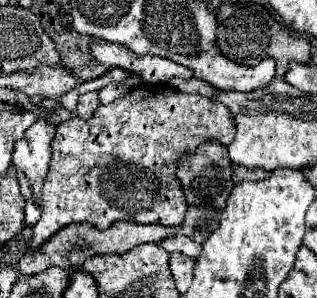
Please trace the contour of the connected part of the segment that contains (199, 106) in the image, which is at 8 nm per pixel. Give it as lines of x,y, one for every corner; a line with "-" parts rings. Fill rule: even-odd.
140,83
110,105
102,105
94,111
92,119
70,119
56,127
52,139
52,159
48,175
40,197
34,203
42,209
40,221
32,229
30,247
36,249
48,241
58,229
70,223
90,223
100,229
108,229
116,221
132,223
160,223
160,225
180,225
186,213
184,187
176,179
176,163
182,153
196,151
196,147
208,139
220,143
232,143
234,119
226,105
212,103
198,93
184,93
170,85
150,85

